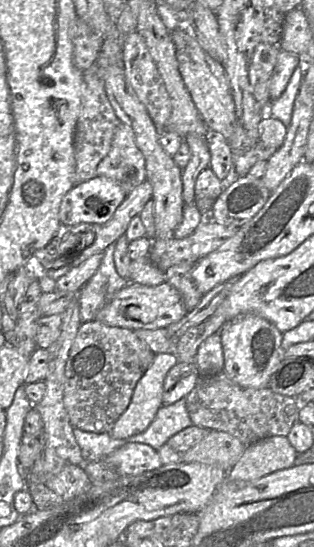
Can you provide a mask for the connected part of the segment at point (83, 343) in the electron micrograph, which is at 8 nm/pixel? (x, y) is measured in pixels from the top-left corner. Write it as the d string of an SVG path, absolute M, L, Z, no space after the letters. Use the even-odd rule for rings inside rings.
M93 320L83 323L71 346L64 373L64 407L74 428L108 433L126 411L136 384L155 354L129 329Z

